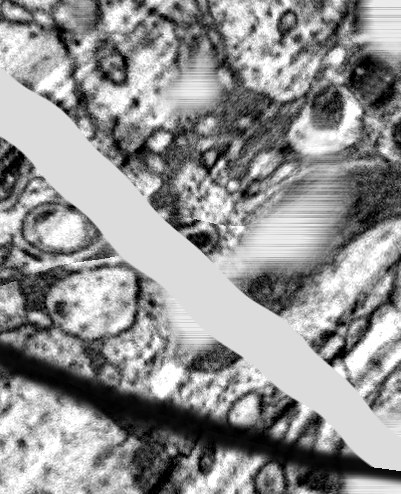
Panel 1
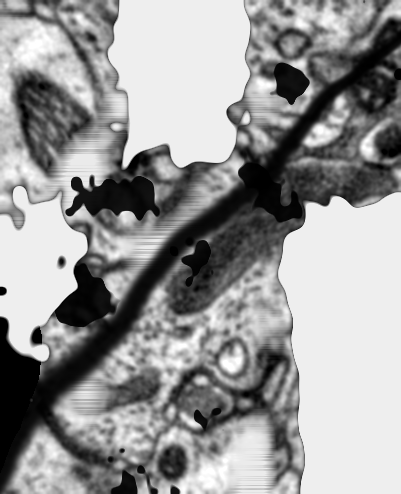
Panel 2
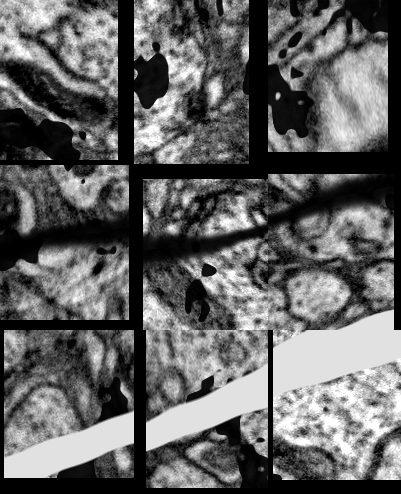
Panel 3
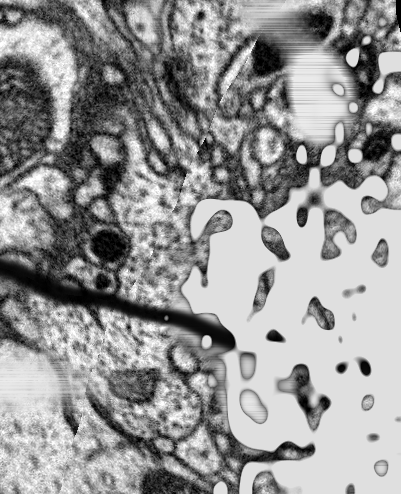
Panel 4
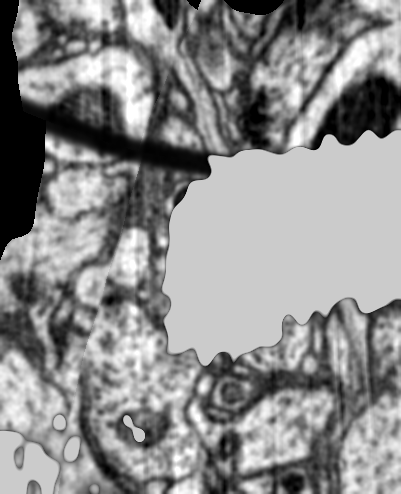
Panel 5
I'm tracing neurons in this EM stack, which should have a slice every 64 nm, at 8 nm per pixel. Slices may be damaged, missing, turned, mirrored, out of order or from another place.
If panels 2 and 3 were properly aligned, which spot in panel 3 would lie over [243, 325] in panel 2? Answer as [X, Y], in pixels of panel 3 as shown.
[152, 341]

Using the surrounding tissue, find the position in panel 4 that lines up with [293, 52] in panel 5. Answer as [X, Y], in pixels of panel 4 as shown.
[203, 12]

